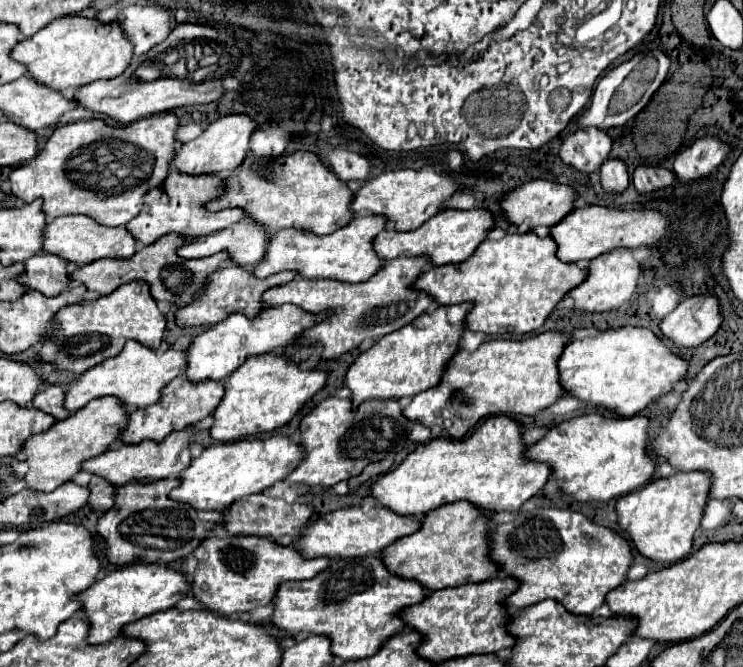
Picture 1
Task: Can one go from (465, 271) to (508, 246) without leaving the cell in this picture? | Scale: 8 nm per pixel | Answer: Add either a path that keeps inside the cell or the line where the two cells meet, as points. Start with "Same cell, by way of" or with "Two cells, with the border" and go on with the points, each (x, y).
Same cell, by way of (499, 267), (504, 250)

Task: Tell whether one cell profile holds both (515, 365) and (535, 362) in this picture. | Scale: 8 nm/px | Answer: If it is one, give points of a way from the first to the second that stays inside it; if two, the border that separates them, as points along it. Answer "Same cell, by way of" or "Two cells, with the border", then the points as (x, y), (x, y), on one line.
Same cell, by way of (524, 359)

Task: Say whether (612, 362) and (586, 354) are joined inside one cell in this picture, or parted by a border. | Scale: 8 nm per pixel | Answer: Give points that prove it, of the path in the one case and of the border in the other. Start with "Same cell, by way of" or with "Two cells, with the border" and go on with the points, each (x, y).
Same cell, by way of (597, 358)

